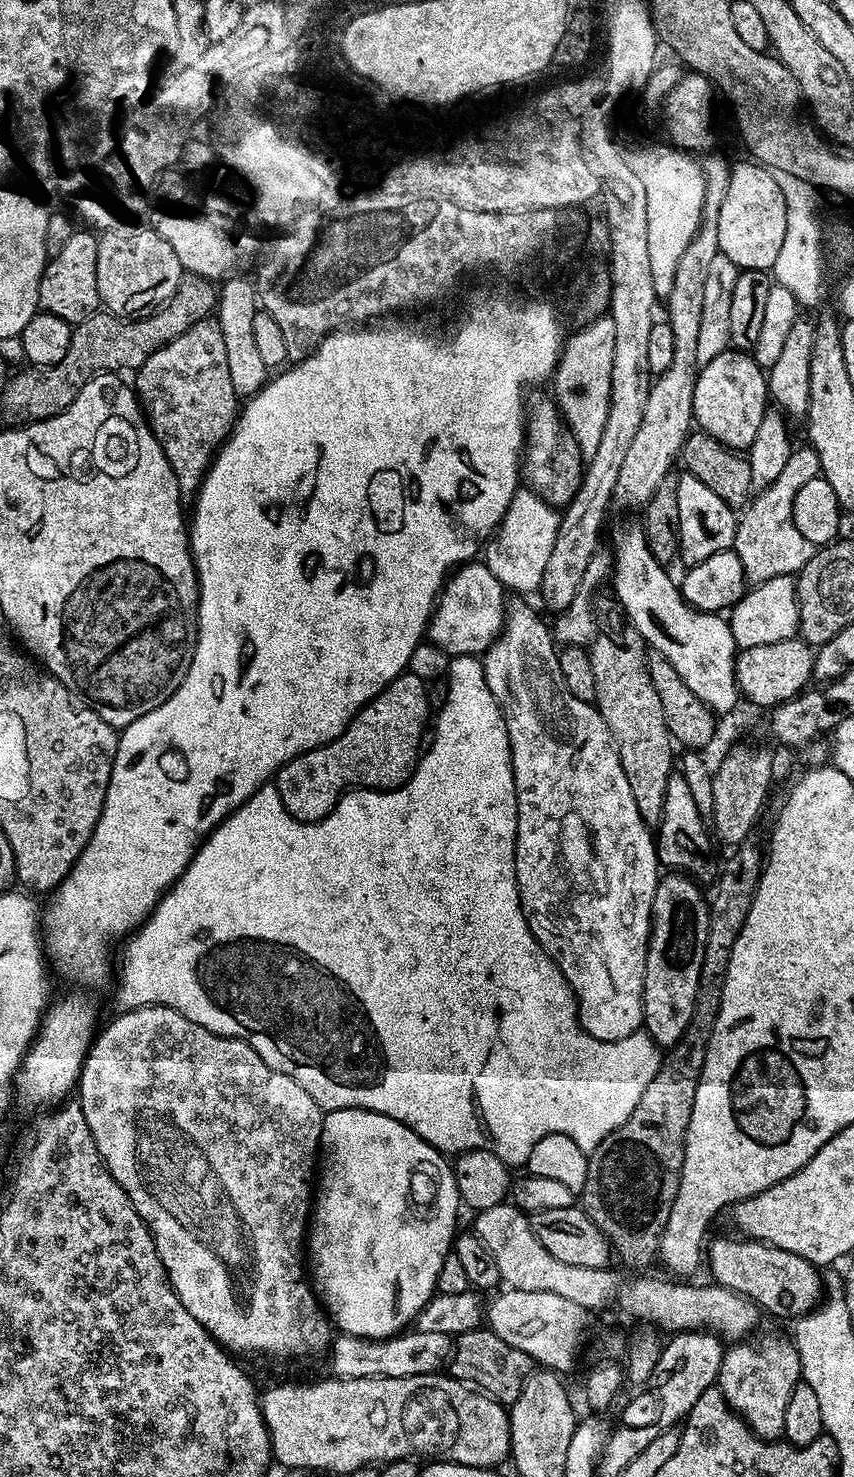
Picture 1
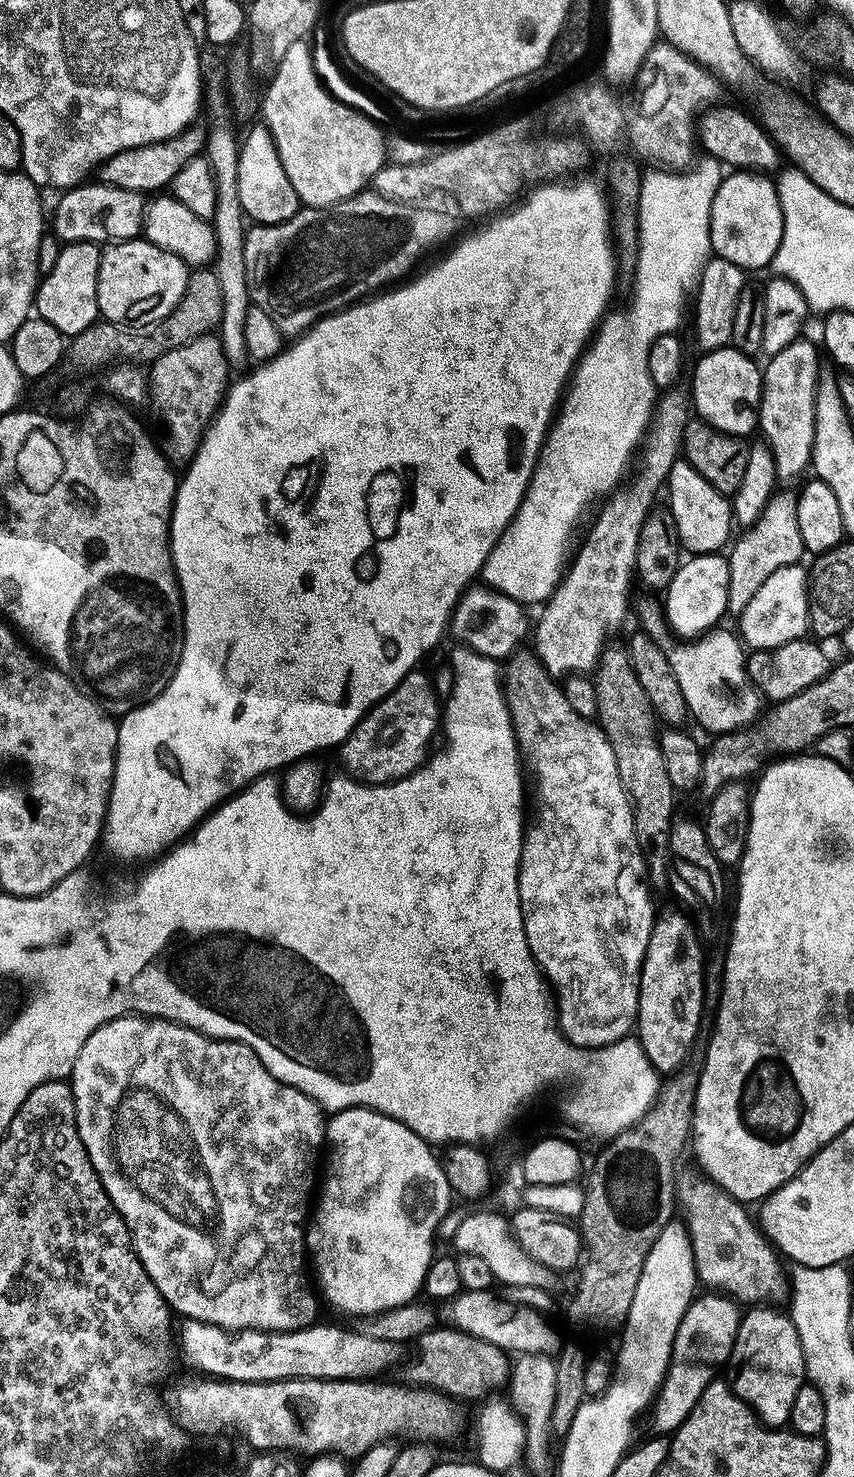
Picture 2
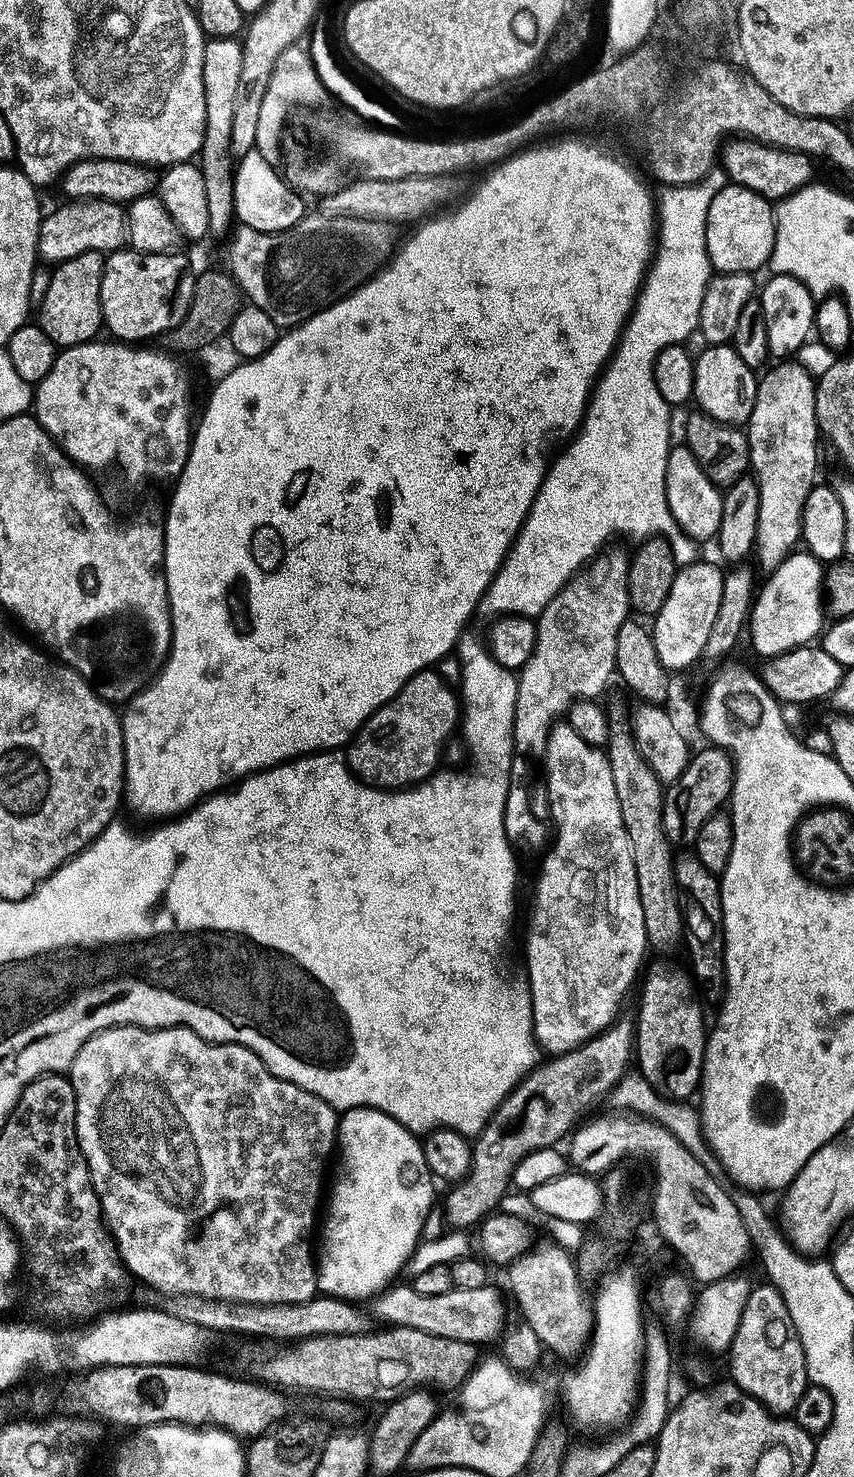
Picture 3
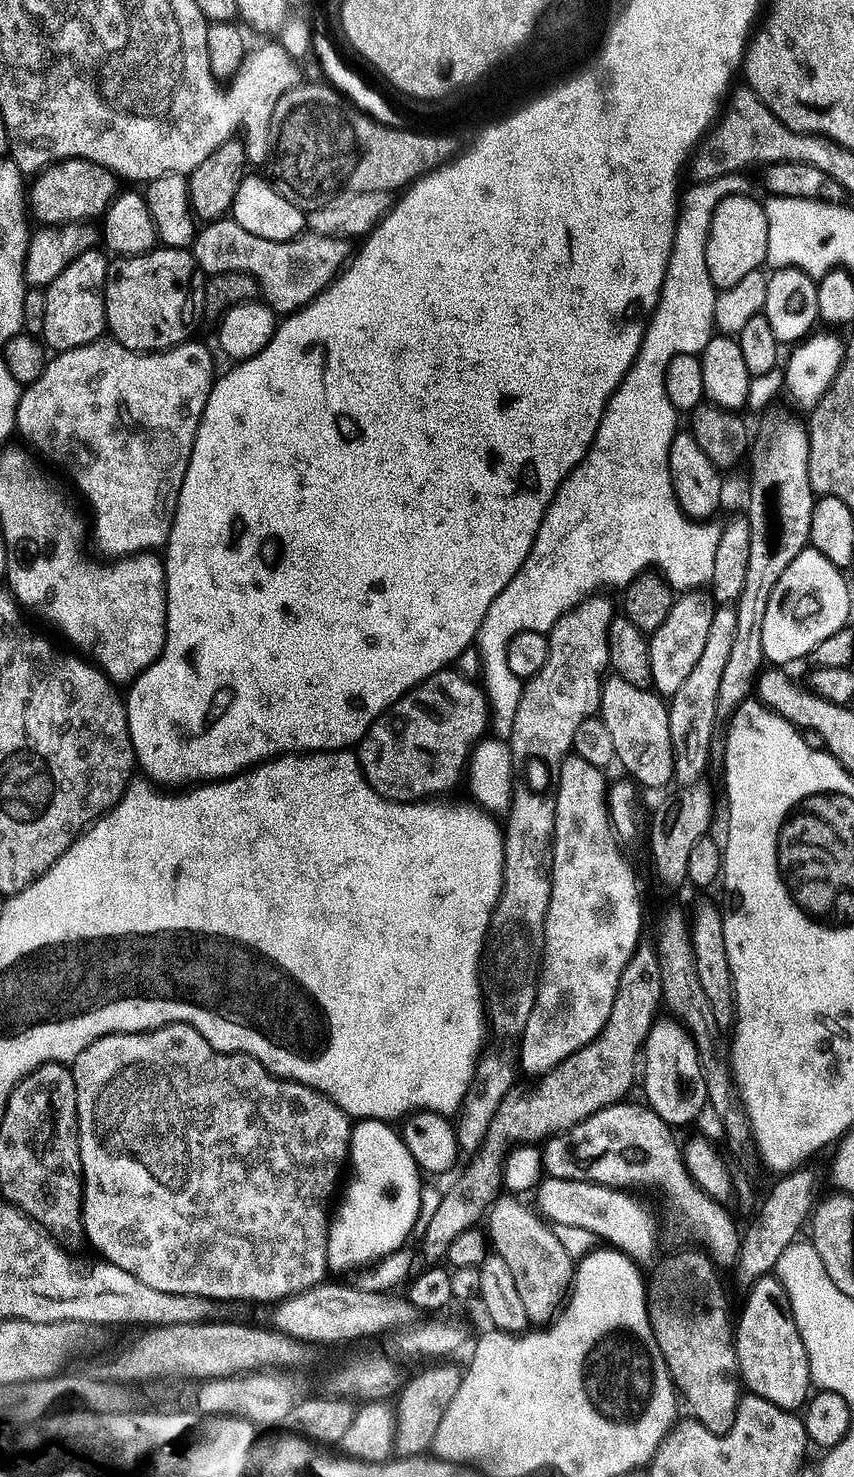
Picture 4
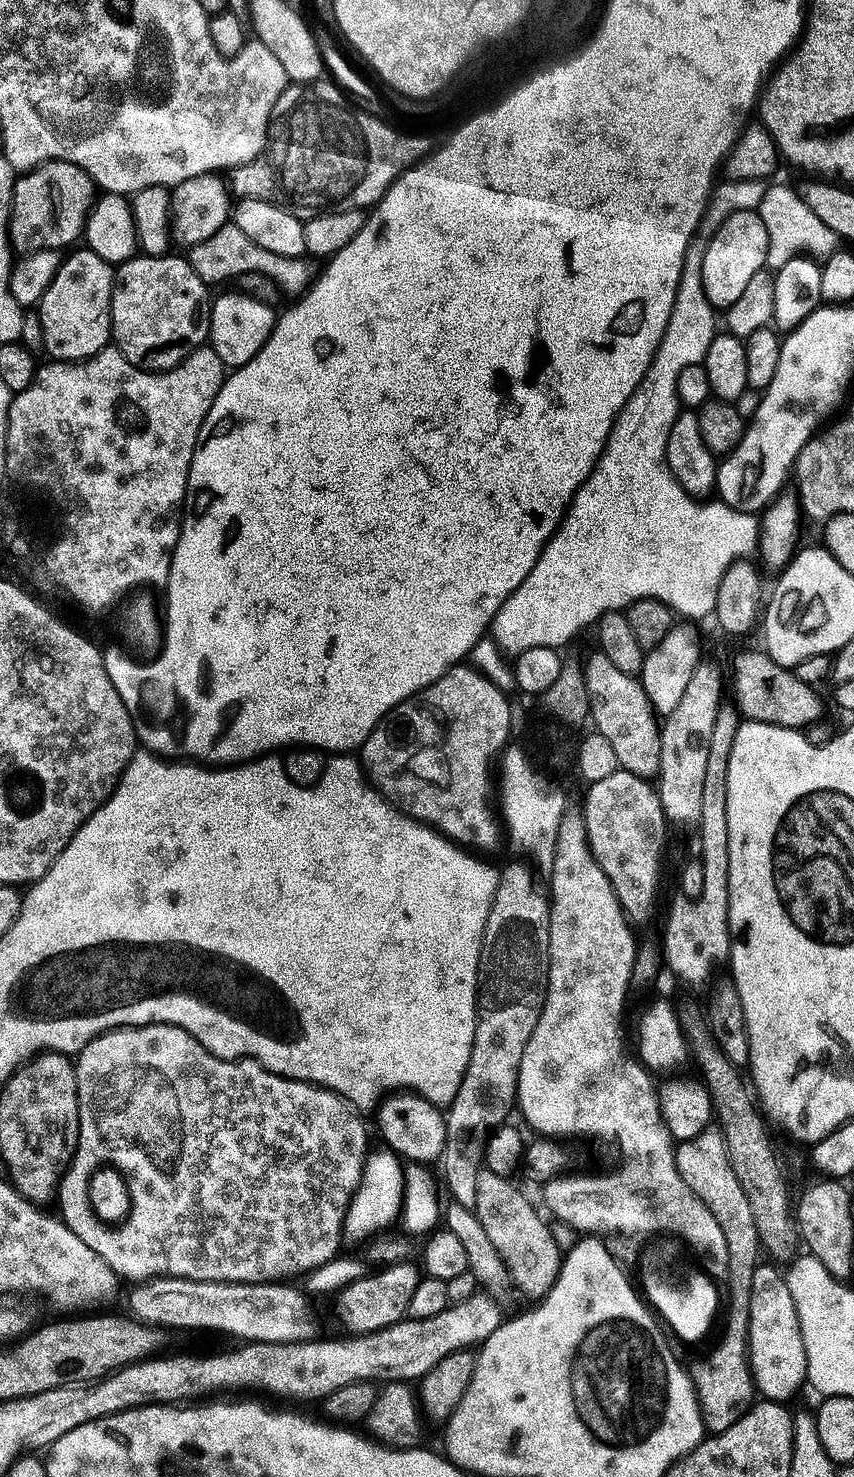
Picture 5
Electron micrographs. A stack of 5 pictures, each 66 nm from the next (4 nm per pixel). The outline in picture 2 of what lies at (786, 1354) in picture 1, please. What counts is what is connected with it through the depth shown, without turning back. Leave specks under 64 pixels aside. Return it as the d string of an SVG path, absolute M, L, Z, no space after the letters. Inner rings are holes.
M756 1306L743 1313L736 1345L730 1361L732 1388L756 1412L768 1428L787 1429L794 1414L798 1390L806 1383L808 1367L802 1350L802 1338L791 1315L776 1306Z

